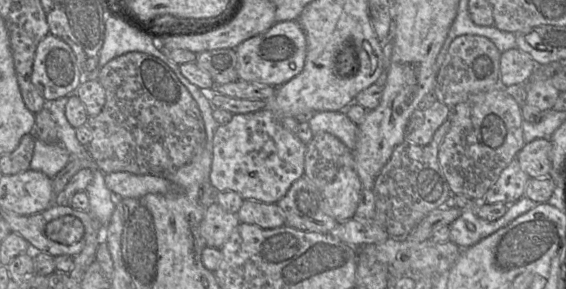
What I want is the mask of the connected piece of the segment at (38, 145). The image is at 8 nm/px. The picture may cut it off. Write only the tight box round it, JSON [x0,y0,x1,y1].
[30,139,70,178]

